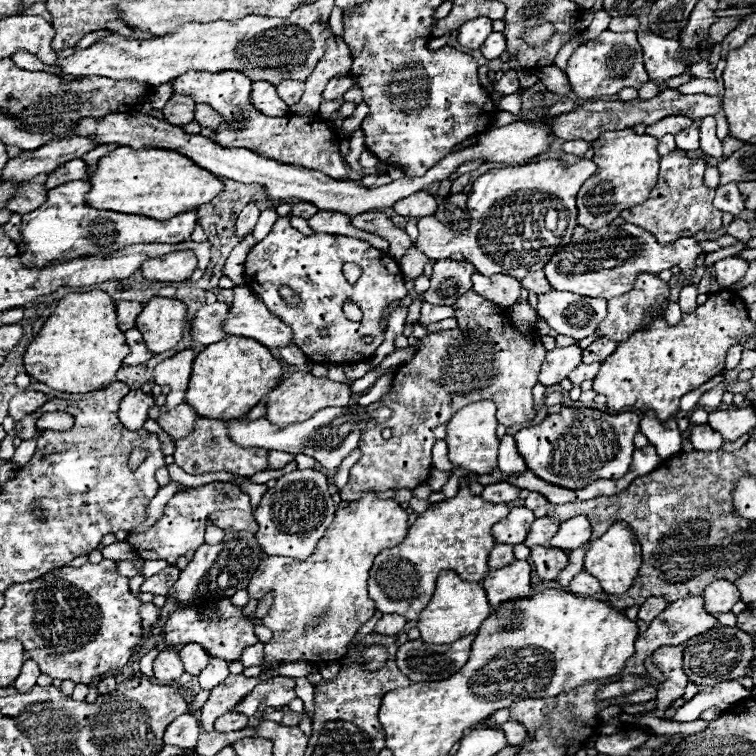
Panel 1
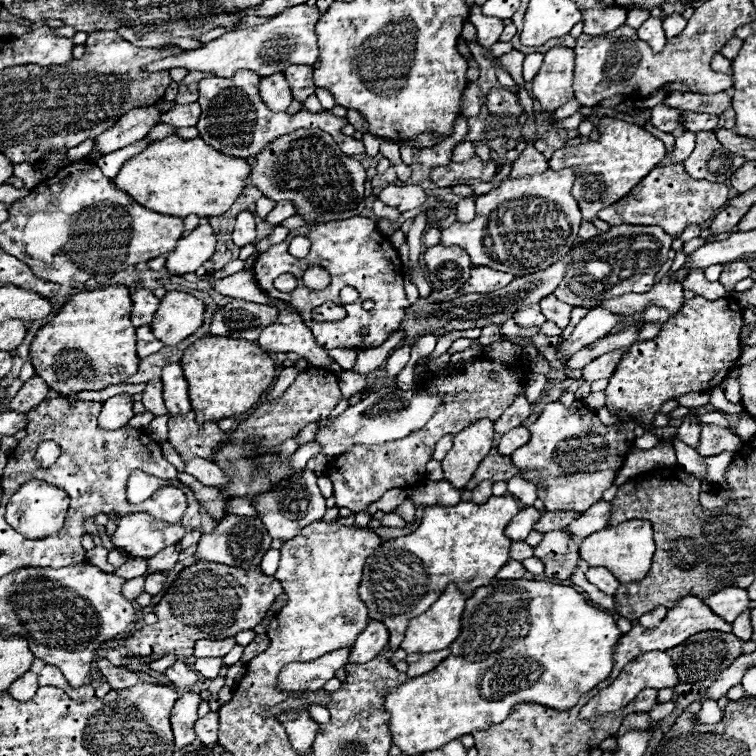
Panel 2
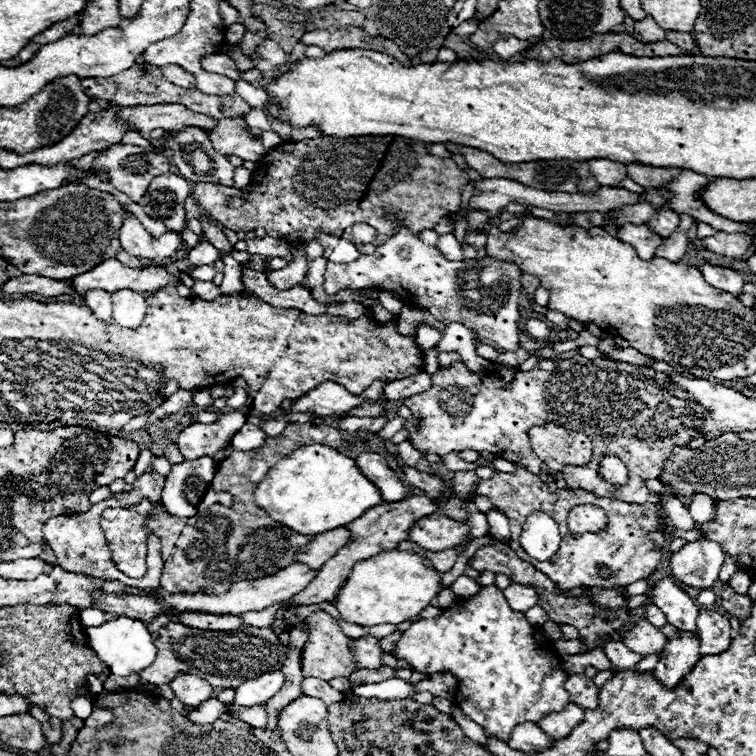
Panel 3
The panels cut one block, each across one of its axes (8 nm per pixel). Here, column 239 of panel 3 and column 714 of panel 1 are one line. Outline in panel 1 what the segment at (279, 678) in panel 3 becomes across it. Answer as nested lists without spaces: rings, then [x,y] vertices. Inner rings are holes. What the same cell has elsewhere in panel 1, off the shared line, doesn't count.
[[[738,680],[722,682],[718,686],[702,686],[700,692],[690,702],[680,706],[680,710],[676,710],[670,716],[670,720],[672,722],[692,722],[692,720],[698,720],[700,714],[712,706],[726,710],[728,704],[736,704],[748,696],[750,696],[750,690],[744,688]]]

